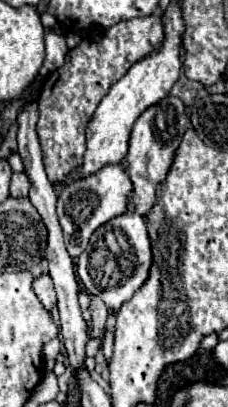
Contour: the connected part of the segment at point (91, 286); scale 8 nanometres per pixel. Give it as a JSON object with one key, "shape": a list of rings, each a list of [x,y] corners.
{"shape":[[[126,211],[106,221],[106,225],[98,227],[90,237],[88,247],[80,255],[80,265],[76,267],[76,275],[80,277],[80,283],[90,295],[98,295],[108,307],[114,309],[114,315],[108,317],[106,323],[108,331],[102,347],[106,361],[110,361],[112,357],[112,343],[114,343],[112,329],[114,329],[116,313],[122,307],[122,303],[126,303],[132,297],[132,293],[136,293],[142,287],[142,281],[146,281],[146,273],[150,271],[150,261],[152,261],[152,253],[150,253],[150,239],[146,233],[146,221],[134,211]]]}

